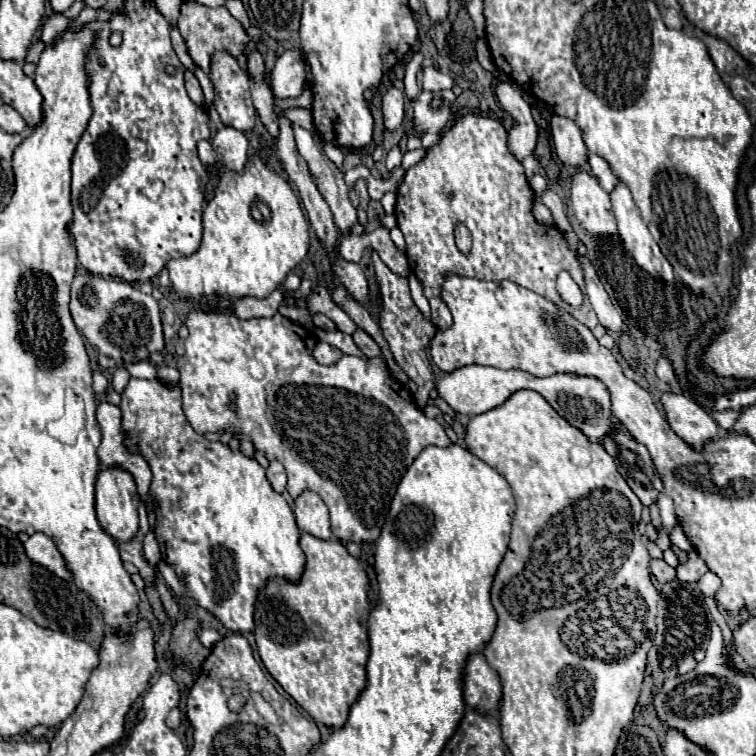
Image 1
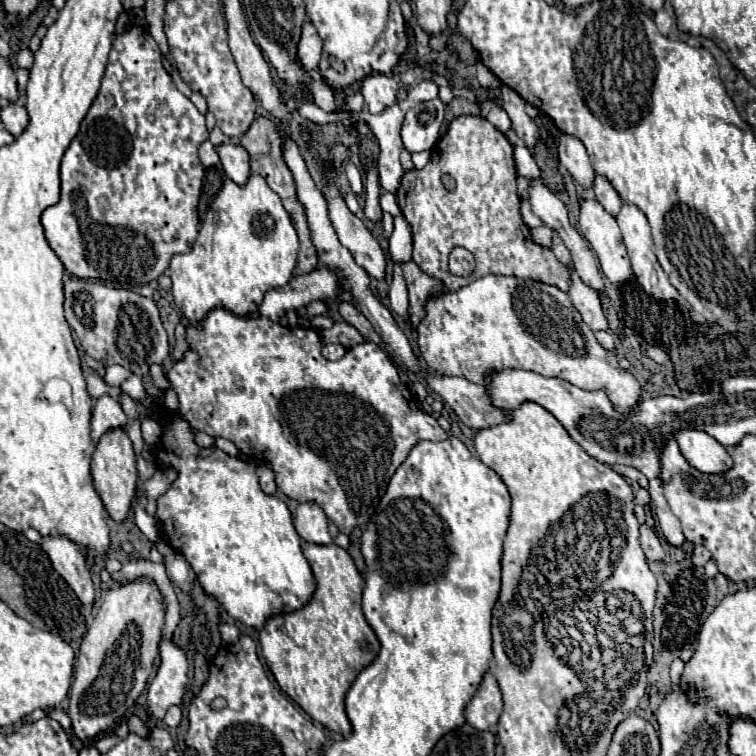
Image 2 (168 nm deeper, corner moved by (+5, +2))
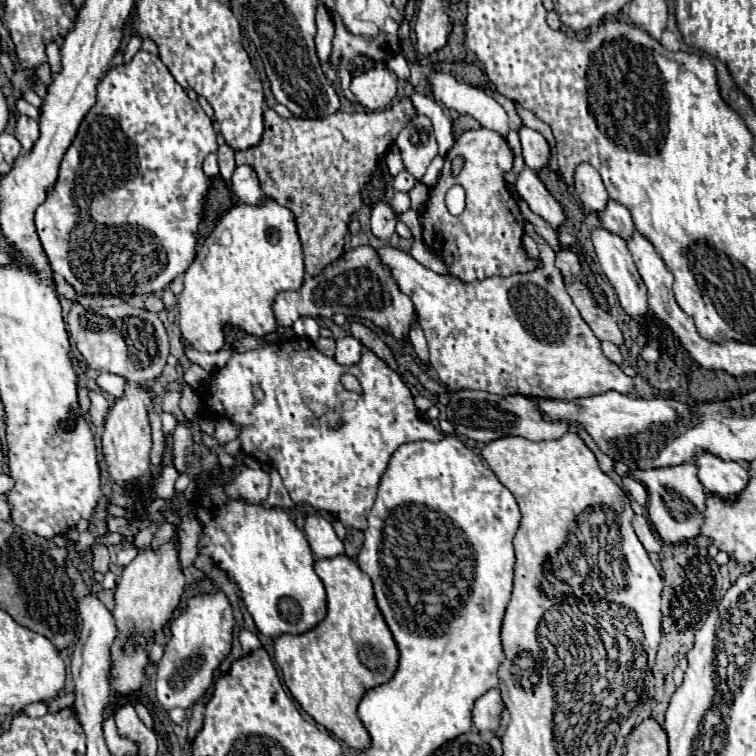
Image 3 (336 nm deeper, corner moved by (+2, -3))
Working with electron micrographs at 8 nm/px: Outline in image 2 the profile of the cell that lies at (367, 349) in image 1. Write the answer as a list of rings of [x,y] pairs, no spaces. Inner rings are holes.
[[[343,320],[335,322],[333,328],[319,332],[319,336],[321,336],[323,344],[331,342],[331,344],[341,344],[345,348],[351,348],[351,346],[357,346],[359,342],[365,342],[365,338],[351,324],[343,322]]]

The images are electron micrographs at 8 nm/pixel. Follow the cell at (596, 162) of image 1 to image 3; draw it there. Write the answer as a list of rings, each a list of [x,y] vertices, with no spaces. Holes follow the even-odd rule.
[[[608,201],[608,207],[602,215],[602,227],[622,239],[630,239],[630,235],[636,231],[630,211],[616,201]]]

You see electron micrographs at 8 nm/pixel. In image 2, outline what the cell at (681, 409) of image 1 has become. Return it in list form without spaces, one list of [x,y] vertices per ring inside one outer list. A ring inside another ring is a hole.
[[[677,430],[675,440],[687,458],[687,462],[705,474],[717,474],[725,472],[733,466],[731,456],[727,450],[707,432],[701,430]]]

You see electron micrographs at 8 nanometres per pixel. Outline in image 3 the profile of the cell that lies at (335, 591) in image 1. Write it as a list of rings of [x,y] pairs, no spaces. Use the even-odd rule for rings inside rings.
[[[338,555],[332,559],[318,559],[314,567],[328,593],[326,619],[302,635],[280,635],[274,641],[274,659],[282,669],[284,683],[288,685],[294,699],[302,705],[302,709],[312,715],[316,723],[324,725],[336,739],[344,741],[352,749],[362,751],[370,747],[370,735],[356,715],[358,703],[366,691],[388,683],[394,677],[394,671],[398,667],[398,647],[376,605],[370,577],[362,573],[350,557]]]

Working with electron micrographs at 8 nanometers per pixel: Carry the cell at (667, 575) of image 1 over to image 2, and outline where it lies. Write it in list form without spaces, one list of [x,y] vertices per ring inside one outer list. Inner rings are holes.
[[[647,524],[641,526],[641,548],[643,548],[649,562],[663,562],[665,560],[665,550],[663,550],[657,534]]]

